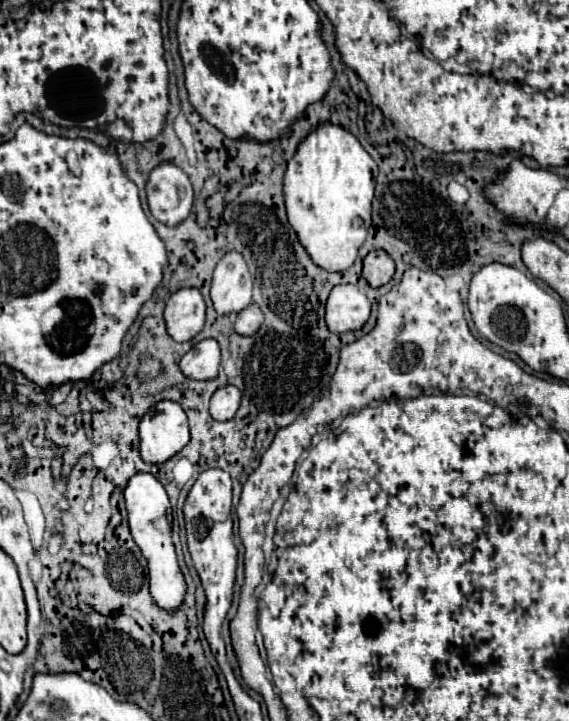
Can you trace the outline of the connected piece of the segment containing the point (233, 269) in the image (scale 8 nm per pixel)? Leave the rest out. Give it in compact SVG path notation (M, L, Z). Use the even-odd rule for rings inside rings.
M228 252L214 270L210 288L214 310L222 316L240 314L252 304L252 276L238 252Z

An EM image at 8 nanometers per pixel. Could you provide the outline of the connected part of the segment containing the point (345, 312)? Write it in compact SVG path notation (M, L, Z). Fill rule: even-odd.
M352 284L334 286L326 302L326 324L330 332L360 330L370 318L370 300Z

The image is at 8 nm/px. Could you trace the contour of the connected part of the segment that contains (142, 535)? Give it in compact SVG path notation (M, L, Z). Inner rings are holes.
M136 474L128 480L128 486L124 490L126 508L128 508L128 520L130 520L130 532L138 548L142 550L144 558L148 560L148 576L150 576L150 594L166 612L176 612L178 606L184 604L186 596L186 582L182 576L182 570L178 566L176 550L172 544L172 508L168 494L164 486L152 476L152 474Z

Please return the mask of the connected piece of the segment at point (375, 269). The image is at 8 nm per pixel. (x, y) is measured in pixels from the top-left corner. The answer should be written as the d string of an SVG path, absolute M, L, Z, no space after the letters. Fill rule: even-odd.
M374 250L364 258L362 276L372 288L380 288L392 280L394 270L396 270L394 260L384 250Z

